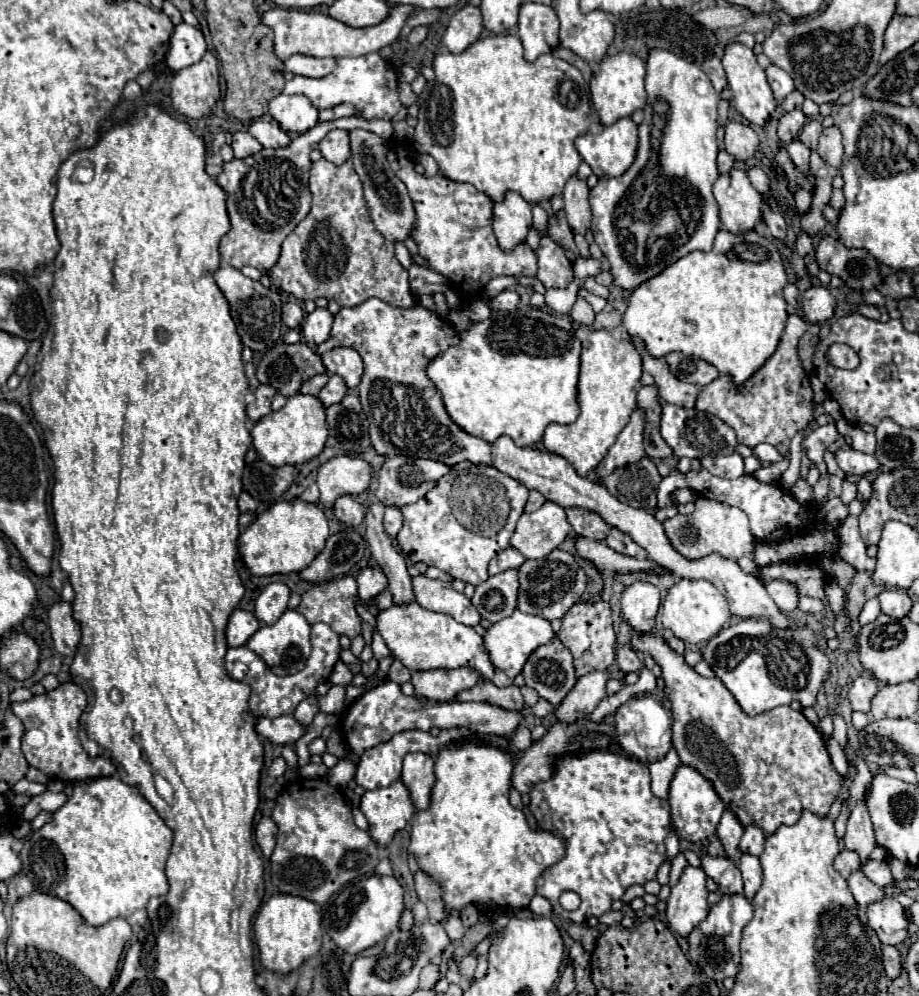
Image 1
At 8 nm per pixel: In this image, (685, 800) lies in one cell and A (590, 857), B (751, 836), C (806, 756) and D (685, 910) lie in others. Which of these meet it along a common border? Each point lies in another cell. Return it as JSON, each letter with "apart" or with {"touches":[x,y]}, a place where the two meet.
{"A":{"touches":[669,811]},"B":"apart","C":{"touches":[709,780]},"D":"apart"}

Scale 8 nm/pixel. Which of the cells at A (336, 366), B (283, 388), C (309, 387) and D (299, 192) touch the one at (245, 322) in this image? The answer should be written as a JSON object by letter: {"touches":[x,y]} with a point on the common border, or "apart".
{"A":"apart","B":{"touches":[271,347]},"C":"apart","D":{"touches":[231,265]}}

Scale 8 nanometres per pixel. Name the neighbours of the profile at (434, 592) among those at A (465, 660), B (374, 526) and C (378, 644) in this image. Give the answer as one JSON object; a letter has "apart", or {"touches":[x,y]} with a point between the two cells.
{"A":{"touches":[442,612]},"B":{"touches":[412,588]},"C":"apart"}

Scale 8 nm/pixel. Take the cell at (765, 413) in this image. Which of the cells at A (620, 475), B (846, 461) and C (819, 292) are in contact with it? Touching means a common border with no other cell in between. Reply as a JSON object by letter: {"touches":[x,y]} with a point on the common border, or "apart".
{"A":"apart","B":"apart","C":{"touches":[803,318]}}

